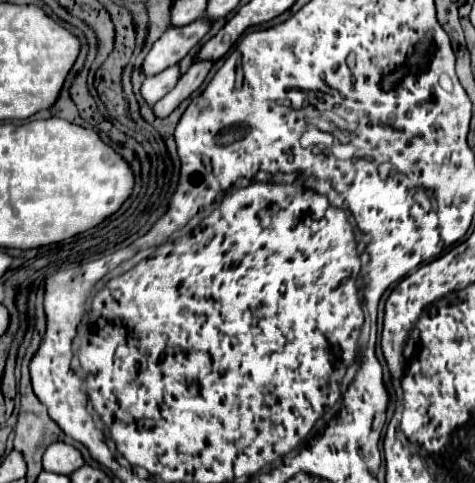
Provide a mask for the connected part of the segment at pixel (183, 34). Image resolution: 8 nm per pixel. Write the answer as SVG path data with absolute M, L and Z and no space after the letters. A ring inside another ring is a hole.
M199 18L197 22L191 22L187 26L171 26L151 48L143 62L143 74L153 76L157 72L163 72L169 66L175 66L181 62L193 46L201 42L201 38L211 30L209 18Z

